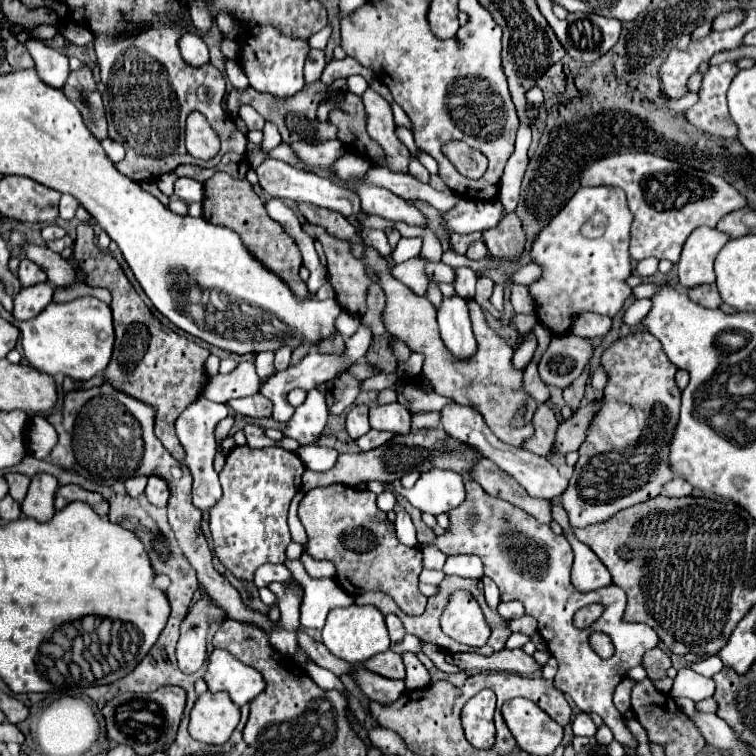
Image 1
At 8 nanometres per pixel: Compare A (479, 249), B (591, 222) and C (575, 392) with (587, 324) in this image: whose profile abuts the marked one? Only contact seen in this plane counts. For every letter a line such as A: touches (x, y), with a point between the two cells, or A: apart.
A: apart
B: touches (588, 313)
C: apart

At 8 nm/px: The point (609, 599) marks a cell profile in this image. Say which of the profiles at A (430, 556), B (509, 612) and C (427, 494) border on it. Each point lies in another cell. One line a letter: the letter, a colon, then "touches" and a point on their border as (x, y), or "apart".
A: touches (437, 548)
B: touches (517, 600)
C: touches (458, 504)

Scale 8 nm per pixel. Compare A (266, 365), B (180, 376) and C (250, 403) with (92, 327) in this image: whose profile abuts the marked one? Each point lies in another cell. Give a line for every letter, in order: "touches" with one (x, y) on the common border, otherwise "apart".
A: apart
B: touches (114, 339)
C: apart

